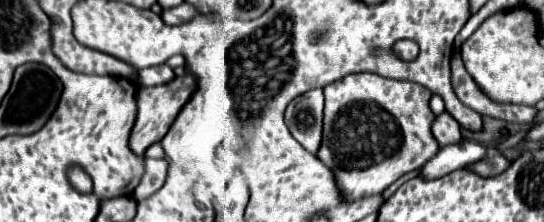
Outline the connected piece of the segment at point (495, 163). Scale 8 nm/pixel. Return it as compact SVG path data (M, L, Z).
M490 147L490 149L488 149L488 155L486 155L482 161L470 165L468 169L478 171L478 175L484 175L484 177L494 177L496 173L500 173L500 171L504 171L504 169L508 169L508 167L510 167L510 161L508 161L506 157L502 157L496 149Z

